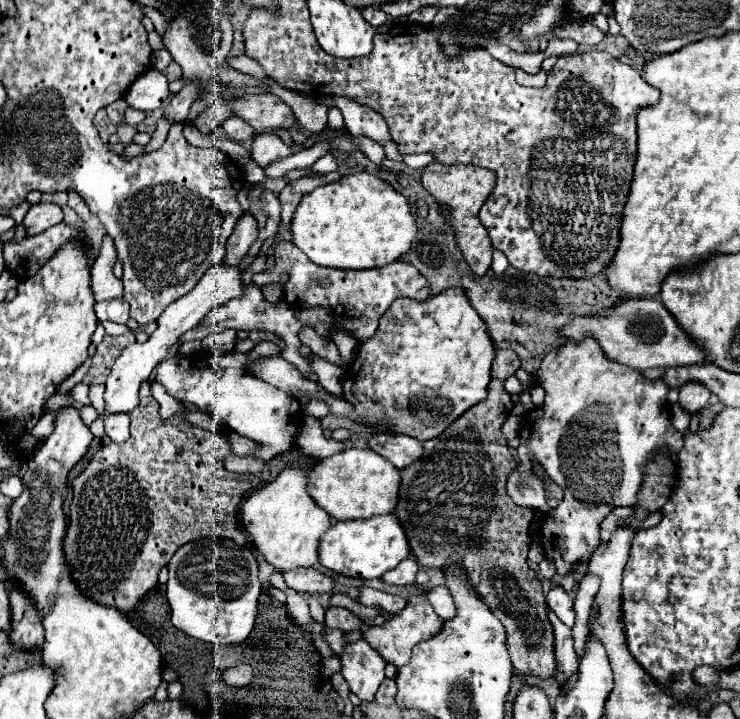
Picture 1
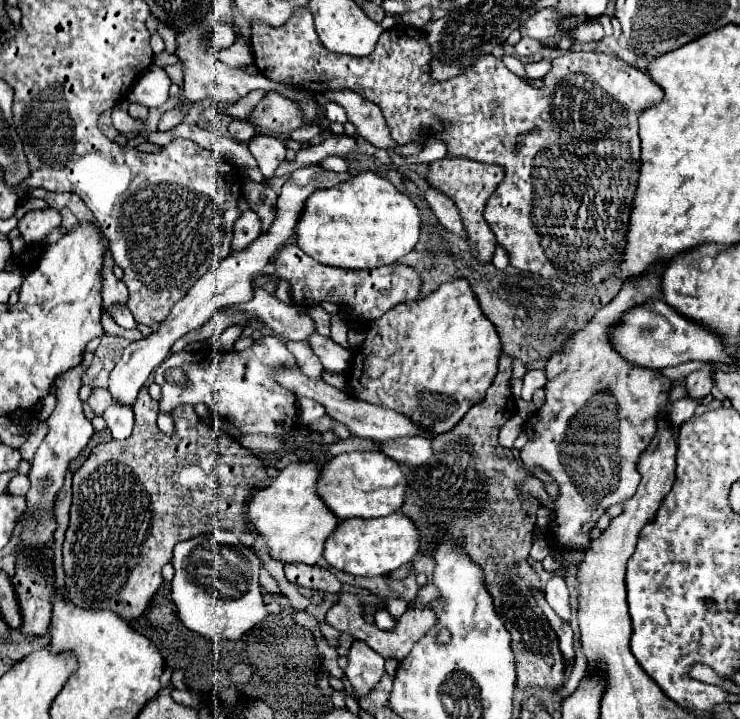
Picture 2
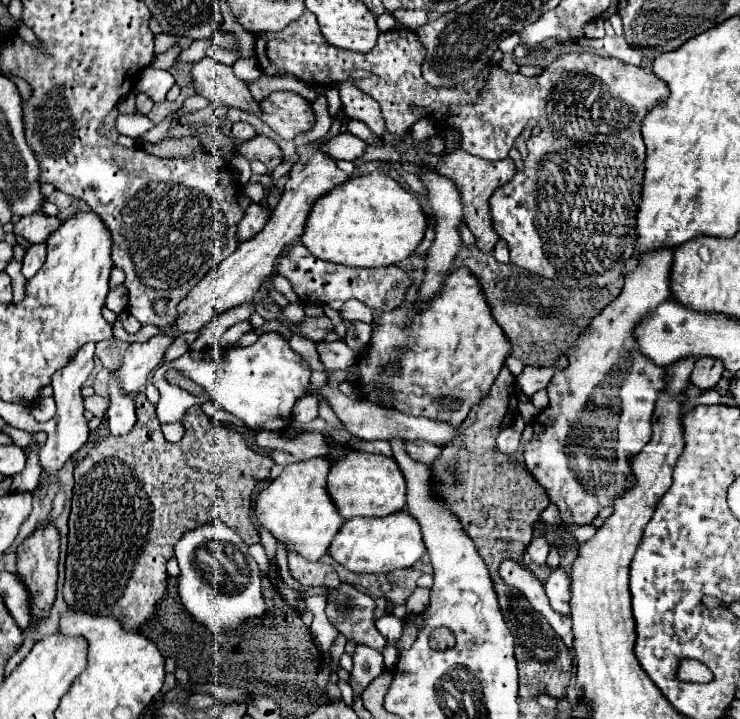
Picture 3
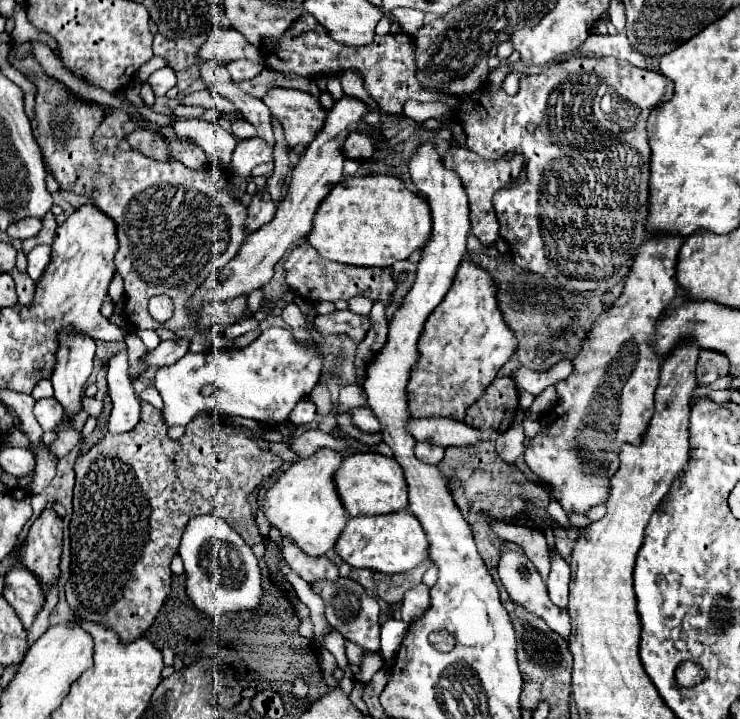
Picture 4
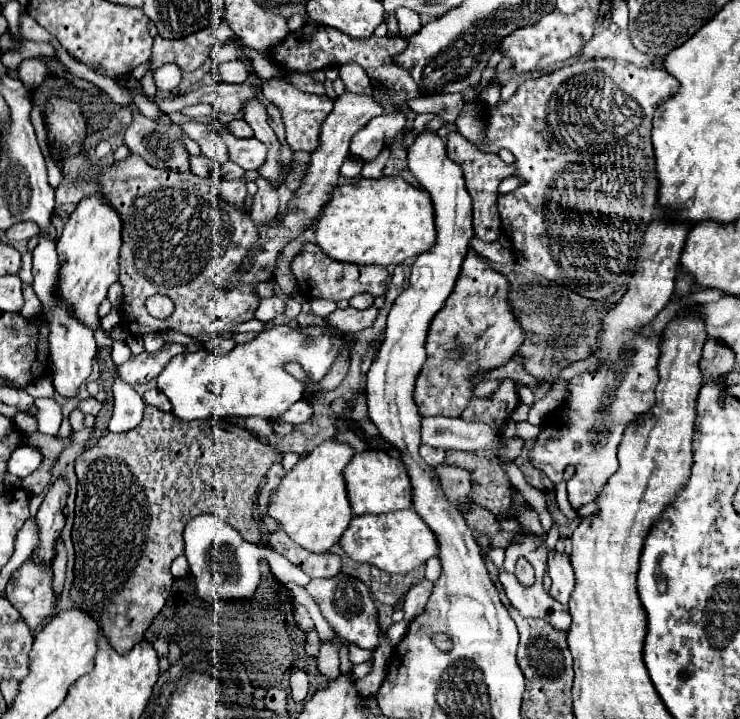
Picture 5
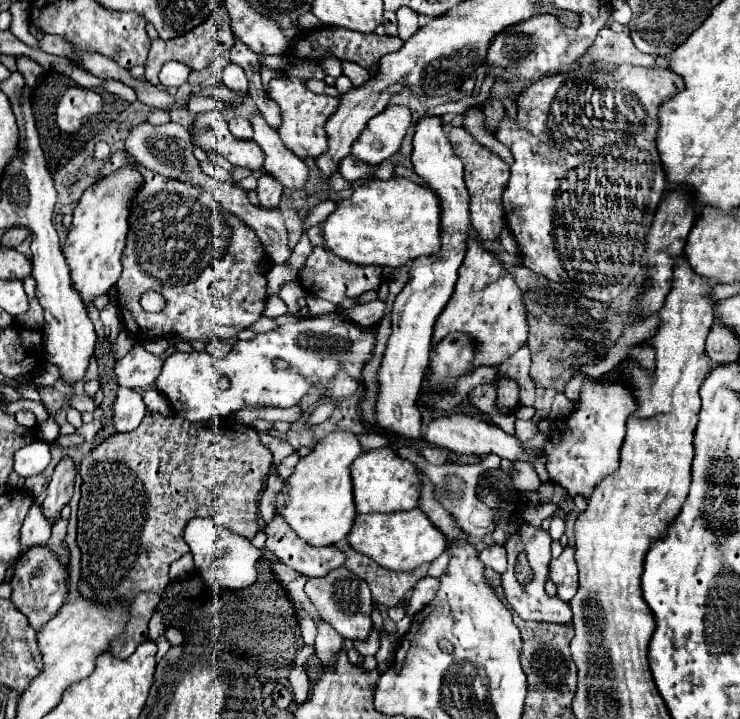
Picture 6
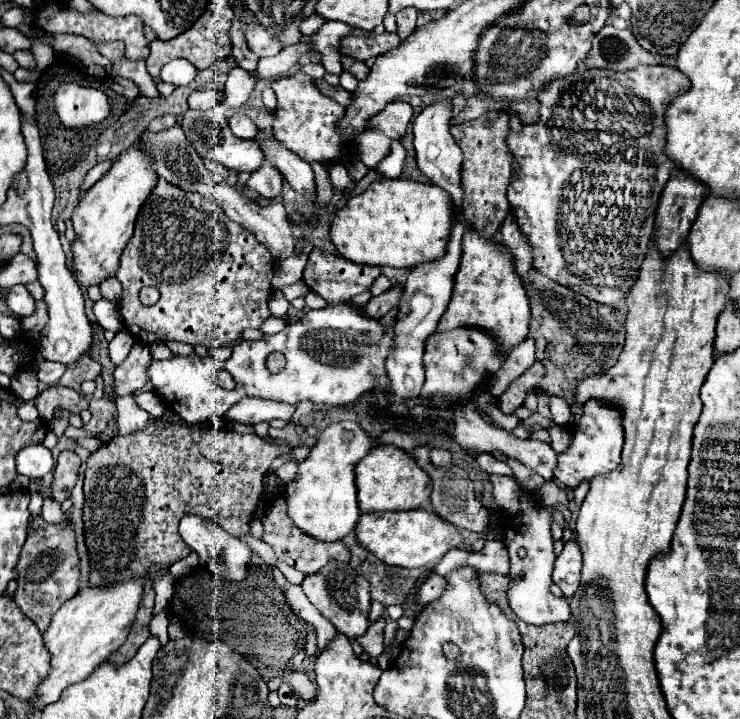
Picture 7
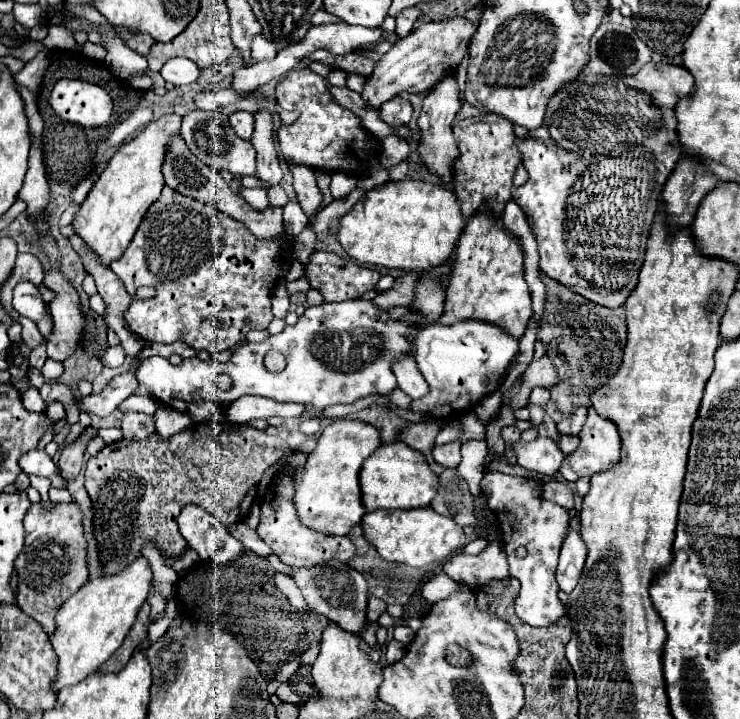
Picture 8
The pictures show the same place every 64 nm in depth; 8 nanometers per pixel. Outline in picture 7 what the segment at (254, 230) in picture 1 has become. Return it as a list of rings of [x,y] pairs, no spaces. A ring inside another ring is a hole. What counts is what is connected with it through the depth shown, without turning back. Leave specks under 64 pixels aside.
[[[264,154],[262,166],[256,172],[252,172],[252,176],[250,176],[246,186],[256,190],[264,198],[274,198],[274,196],[278,196],[282,192],[282,180],[284,178],[280,176],[278,168],[272,166],[272,162]]]

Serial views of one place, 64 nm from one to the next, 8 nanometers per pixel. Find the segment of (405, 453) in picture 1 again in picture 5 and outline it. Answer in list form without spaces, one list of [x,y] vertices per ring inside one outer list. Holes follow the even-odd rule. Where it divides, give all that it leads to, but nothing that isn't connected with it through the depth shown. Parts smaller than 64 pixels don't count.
[[[422,444],[422,446],[420,446],[420,456],[424,458],[424,462],[426,462],[426,464],[430,464],[430,466],[438,466],[438,464],[442,464],[442,462],[444,462],[446,452],[444,452],[444,450],[438,450],[438,448],[432,448],[432,446]]]

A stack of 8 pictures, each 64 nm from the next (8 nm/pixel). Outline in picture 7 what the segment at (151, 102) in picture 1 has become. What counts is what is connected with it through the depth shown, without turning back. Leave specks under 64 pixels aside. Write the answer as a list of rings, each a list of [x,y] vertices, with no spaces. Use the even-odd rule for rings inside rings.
[[[176,58],[176,60],[170,60],[168,64],[164,64],[160,78],[174,86],[188,86],[196,78],[196,74],[198,74],[198,70],[192,64],[188,64],[188,60]]]

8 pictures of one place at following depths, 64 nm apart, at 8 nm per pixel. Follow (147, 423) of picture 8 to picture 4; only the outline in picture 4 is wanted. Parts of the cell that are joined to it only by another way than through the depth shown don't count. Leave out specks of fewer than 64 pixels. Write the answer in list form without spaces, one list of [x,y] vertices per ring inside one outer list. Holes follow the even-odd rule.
[[[116,352],[108,362],[108,390],[112,396],[112,414],[108,430],[122,434],[132,430],[140,420],[140,398],[128,378],[128,352]]]

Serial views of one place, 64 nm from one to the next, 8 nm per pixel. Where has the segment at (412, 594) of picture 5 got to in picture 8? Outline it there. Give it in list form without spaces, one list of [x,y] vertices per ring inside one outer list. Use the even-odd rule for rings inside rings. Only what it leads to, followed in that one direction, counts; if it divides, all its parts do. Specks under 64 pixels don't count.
[[[438,574],[434,576],[432,580],[428,580],[422,588],[422,596],[430,602],[430,604],[436,604],[440,600],[446,600],[448,596],[460,592],[460,584],[454,582],[450,576],[446,574]]]

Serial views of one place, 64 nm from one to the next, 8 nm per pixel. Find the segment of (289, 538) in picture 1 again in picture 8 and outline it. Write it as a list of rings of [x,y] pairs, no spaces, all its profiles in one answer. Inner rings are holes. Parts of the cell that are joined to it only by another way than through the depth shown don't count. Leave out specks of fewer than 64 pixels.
[[[340,418],[328,424],[296,480],[294,506],[298,510],[298,518],[306,526],[324,534],[348,534],[354,524],[360,524],[366,514],[360,492],[360,466],[380,448],[380,444],[380,430],[368,422]]]

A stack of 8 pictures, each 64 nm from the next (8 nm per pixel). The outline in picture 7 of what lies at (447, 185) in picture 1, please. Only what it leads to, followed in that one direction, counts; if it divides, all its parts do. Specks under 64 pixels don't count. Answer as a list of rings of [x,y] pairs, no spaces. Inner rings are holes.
[[[490,110],[476,120],[454,124],[450,128],[456,144],[460,146],[462,154],[464,154],[464,162],[462,162],[462,170],[460,170],[462,190],[464,190],[462,218],[468,224],[472,224],[476,230],[480,230],[484,236],[494,236],[510,210],[506,190],[512,180],[514,158],[506,144],[506,136],[510,132],[508,120],[510,120],[510,116],[506,112]]]

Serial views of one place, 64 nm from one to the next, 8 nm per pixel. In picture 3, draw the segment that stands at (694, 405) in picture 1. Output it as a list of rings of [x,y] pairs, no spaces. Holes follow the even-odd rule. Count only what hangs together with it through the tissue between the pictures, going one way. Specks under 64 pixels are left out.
[[[704,356],[704,358],[696,360],[690,382],[696,384],[698,388],[706,390],[706,388],[712,388],[714,384],[718,384],[722,374],[724,374],[724,364],[720,364],[720,360],[716,360],[716,358],[706,358]]]

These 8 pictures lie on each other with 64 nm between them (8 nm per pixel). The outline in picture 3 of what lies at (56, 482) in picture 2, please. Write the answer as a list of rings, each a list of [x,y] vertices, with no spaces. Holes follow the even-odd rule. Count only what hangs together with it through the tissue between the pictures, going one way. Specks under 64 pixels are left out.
[[[84,344],[70,360],[64,368],[56,370],[54,376],[52,376],[52,388],[54,388],[54,400],[58,404],[58,414],[46,422],[46,424],[38,424],[38,422],[32,416],[29,410],[26,410],[30,414],[30,418],[34,422],[7,422],[9,425],[29,431],[29,430],[44,430],[48,432],[48,440],[46,444],[40,448],[40,466],[46,470],[46,476],[40,476],[40,486],[36,492],[40,492],[40,488],[44,488],[46,484],[50,484],[56,476],[56,470],[62,468],[62,464],[88,440],[88,424],[84,420],[84,406],[82,406],[82,396],[80,396],[80,388],[82,384],[88,380],[92,368],[94,368],[94,362],[92,362],[92,356],[94,356],[94,344]]]

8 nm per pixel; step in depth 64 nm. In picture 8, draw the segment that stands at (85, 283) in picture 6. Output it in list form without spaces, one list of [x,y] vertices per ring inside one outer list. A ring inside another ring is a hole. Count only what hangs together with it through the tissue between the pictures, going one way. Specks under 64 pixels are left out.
[[[166,114],[150,122],[132,142],[122,144],[110,158],[106,170],[98,176],[96,184],[74,216],[76,234],[102,258],[104,264],[120,258],[148,208],[160,198],[160,192],[164,188],[162,166],[164,156],[168,154],[166,144],[168,140],[172,140],[172,136],[180,136],[180,124],[182,116]]]

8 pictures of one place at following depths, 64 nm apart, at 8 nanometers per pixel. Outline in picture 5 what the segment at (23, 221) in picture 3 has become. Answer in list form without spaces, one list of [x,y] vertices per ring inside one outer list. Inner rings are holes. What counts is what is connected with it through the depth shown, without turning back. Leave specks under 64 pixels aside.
[[[20,222],[20,224],[16,224],[16,226],[12,226],[12,228],[6,230],[6,238],[10,242],[14,242],[14,240],[30,240],[32,236],[36,236],[36,230],[38,230],[36,224],[32,224],[32,222]]]

